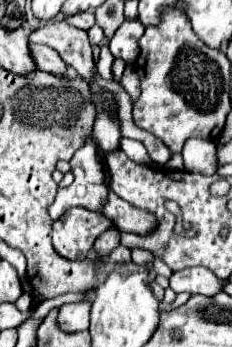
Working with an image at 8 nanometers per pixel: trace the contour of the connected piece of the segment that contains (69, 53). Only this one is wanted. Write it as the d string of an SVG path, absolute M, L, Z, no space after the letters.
M48 22L30 34L30 40L36 44L46 44L54 48L64 62L76 68L80 76L91 82L96 67L93 59L93 47L88 34L76 26L62 22Z

